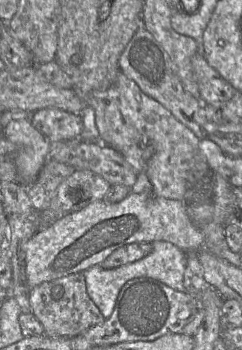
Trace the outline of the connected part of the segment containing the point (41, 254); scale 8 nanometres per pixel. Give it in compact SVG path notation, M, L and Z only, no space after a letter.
M152 187L149 193L130 192L120 202L99 200L59 218L49 226L41 227L24 245L26 282L32 289L44 282L100 265L122 246L135 242L166 241L186 253L185 290L193 296L200 296L207 285L198 258L204 238L201 229L190 219L182 201L158 197L152 193Z

